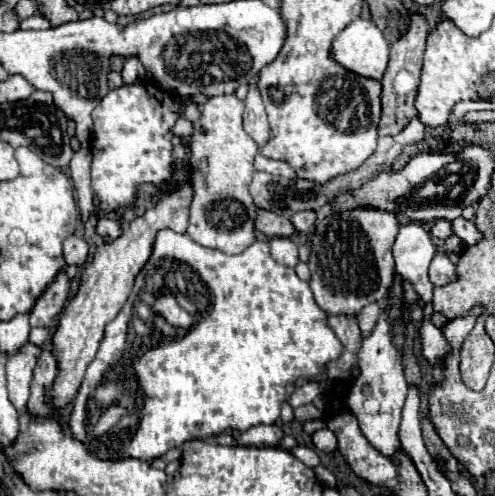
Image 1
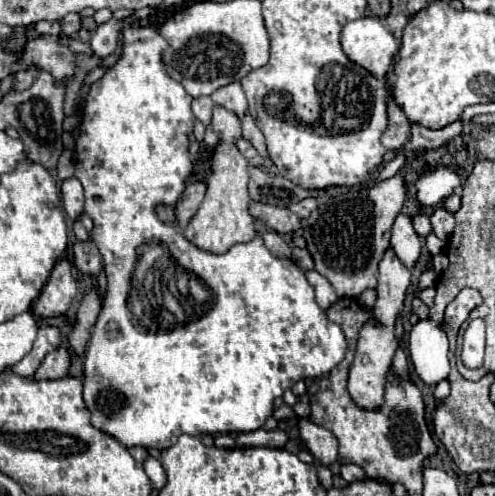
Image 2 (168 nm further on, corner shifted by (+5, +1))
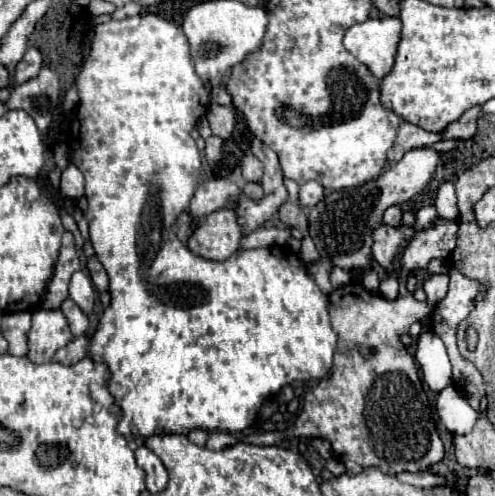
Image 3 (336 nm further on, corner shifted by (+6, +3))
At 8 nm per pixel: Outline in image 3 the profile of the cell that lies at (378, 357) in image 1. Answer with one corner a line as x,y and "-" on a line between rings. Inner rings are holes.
382,225
380,229
374,231
374,247
372,247
372,253
374,253
374,259
376,263
388,273
392,275
394,273
394,261
396,261
396,255
398,255
398,247
404,239
412,239
416,233
416,229
413,227
388,227
388,225

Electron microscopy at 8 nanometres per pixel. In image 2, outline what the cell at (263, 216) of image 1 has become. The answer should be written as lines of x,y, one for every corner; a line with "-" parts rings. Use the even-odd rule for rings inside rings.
251,201
249,211
253,217
261,219
265,225
269,225
273,231
285,235
285,233
293,233
301,227
299,217
289,211
287,207
271,207
269,203
255,203

